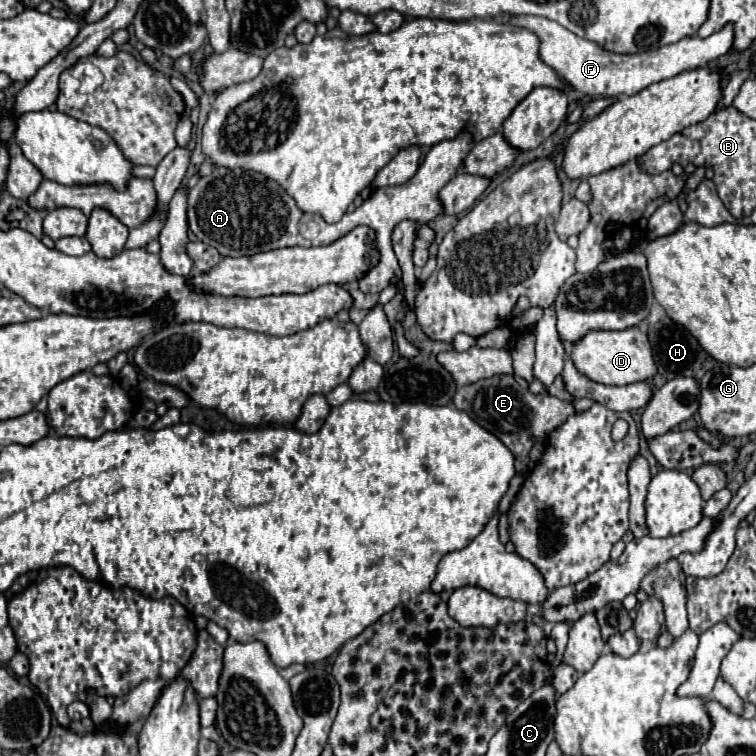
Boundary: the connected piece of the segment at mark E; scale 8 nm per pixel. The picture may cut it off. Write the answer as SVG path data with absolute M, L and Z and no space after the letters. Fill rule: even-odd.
M498 375L494 379L482 379L478 383L460 387L454 395L454 405L460 411L468 413L480 427L496 435L512 451L518 463L528 457L528 451L532 447L532 441L530 441L532 435L546 441L550 431L554 431L570 415L574 415L572 401L564 401L548 393L534 395L528 389L520 387L510 375Z

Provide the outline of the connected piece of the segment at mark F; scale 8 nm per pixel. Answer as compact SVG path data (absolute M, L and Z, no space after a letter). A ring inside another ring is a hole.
M522 15L522 17L512 17L510 23L534 31L540 39L542 61L550 65L552 69L556 69L556 73L564 81L568 81L576 91L586 93L586 95L606 95L606 97L634 95L652 83L670 79L682 71L704 67L708 61L726 55L732 47L732 27L730 25L726 25L724 29L720 29L718 33L706 39L686 37L686 39L680 39L678 43L672 43L672 45L666 45L654 51L644 51L636 55L620 55L620 53L606 51L598 43L578 37L572 31L558 25L556 21L550 21L544 17Z

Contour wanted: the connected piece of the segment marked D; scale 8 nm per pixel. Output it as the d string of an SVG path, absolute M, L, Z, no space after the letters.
M630 327L624 331L590 331L578 343L574 343L570 357L578 371L582 371L588 379L604 385L630 385L652 379L658 373L652 345L640 327Z

